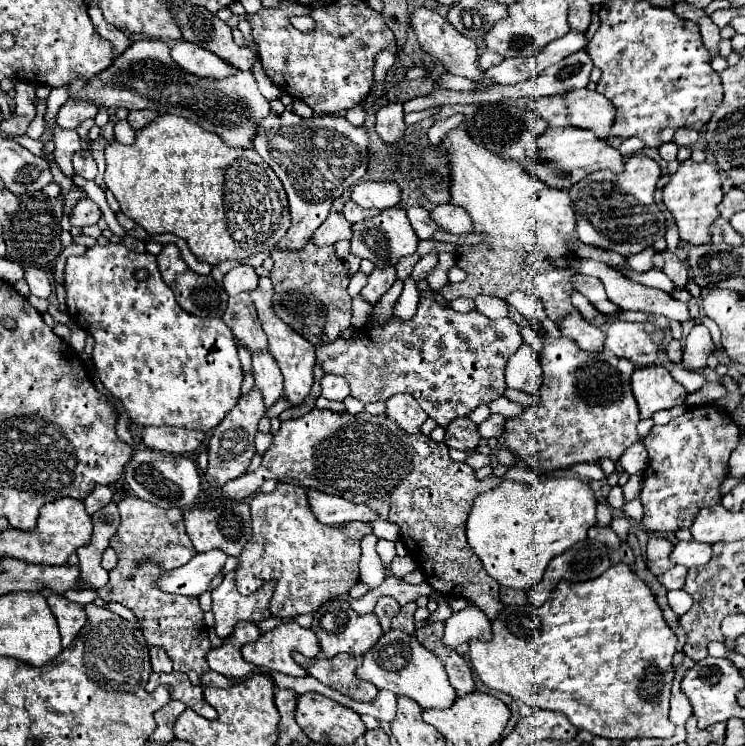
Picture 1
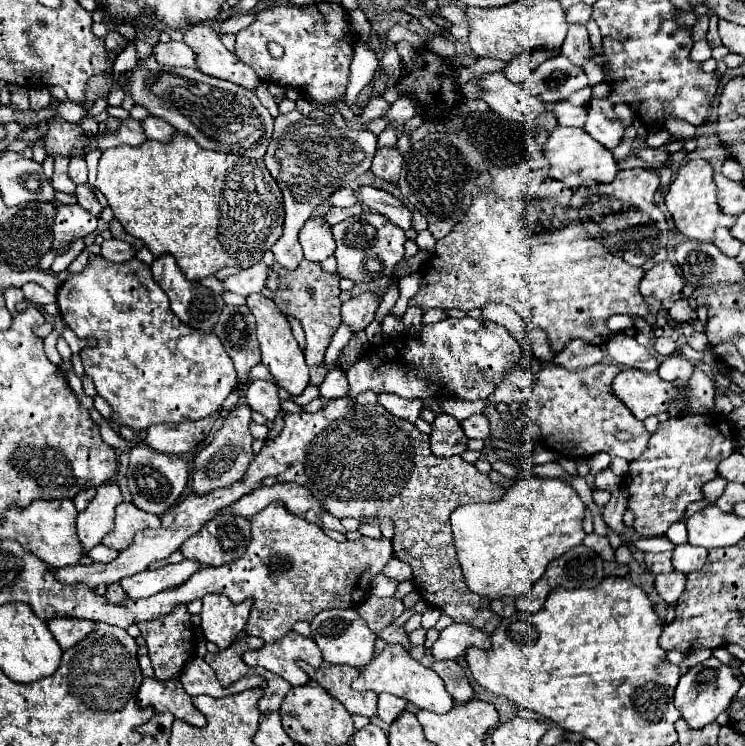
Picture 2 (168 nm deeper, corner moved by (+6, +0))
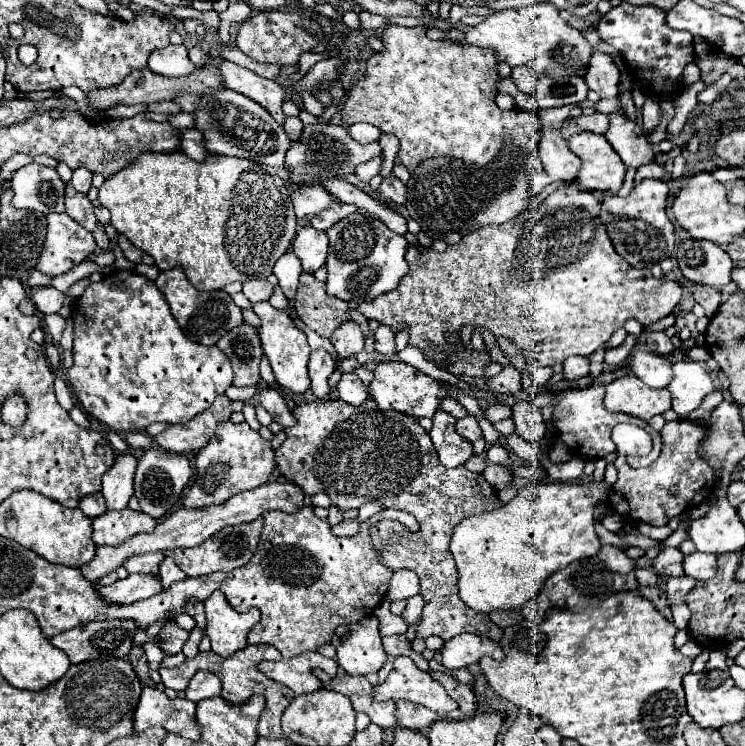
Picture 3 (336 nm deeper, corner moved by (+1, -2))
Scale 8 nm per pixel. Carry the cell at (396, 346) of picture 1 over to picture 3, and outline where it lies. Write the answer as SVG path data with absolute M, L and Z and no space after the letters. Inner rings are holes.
M505 365L499 375L489 379L487 389L495 395L513 395L521 391L521 373L513 365Z

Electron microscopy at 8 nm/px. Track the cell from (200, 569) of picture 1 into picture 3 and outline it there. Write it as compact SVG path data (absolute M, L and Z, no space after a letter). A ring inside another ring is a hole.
M135 573L129 575L121 581L115 581L113 585L107 587L99 587L99 593L109 599L111 603L119 603L119 605L129 605L141 599L149 599L157 593L163 591L163 583L159 575L151 575L151 573Z

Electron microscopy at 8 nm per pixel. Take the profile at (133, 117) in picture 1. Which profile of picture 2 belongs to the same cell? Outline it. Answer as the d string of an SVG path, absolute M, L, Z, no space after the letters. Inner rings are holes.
M148 117L146 121L142 121L142 125L144 125L144 131L148 133L150 139L156 139L156 141L162 141L162 143L168 143L178 133L172 125L168 125L160 117Z

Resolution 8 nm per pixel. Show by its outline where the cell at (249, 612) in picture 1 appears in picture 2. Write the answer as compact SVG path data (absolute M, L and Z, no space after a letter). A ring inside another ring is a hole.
M226 595L202 597L202 631L204 637L220 649L228 649L236 635L244 629L252 609L252 599L234 605Z

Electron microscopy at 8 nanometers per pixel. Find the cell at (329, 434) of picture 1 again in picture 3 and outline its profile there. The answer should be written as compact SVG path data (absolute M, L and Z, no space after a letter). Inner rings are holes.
M371 397L359 407L341 399L305 403L293 409L293 417L297 425L287 429L287 439L275 451L277 471L287 481L301 487L307 495L327 491L341 513L375 501L385 509L395 507L417 517L421 529L415 539L383 555L383 565L391 571L407 567L419 575L425 607L417 637L439 635L447 641L461 633L475 633L499 641L503 629L489 615L465 607L457 595L457 567L449 551L451 533L459 521L501 505L497 491L487 481L483 483L483 475L471 473L463 465L445 469L437 459L429 433L417 419L399 411L381 411Z

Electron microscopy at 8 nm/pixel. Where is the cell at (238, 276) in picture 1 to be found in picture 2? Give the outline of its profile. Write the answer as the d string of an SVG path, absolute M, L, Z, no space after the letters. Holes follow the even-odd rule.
M256 263L250 269L244 269L232 277L228 277L224 281L224 287L232 293L238 295L252 295L252 293L260 293L264 289L264 281L266 281L266 265L264 263Z

